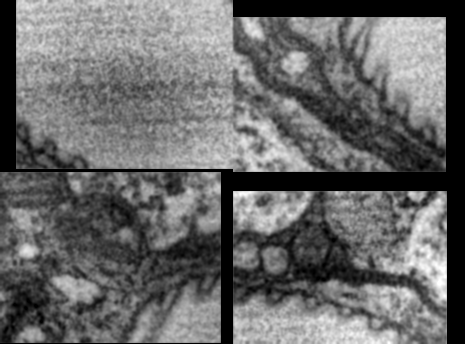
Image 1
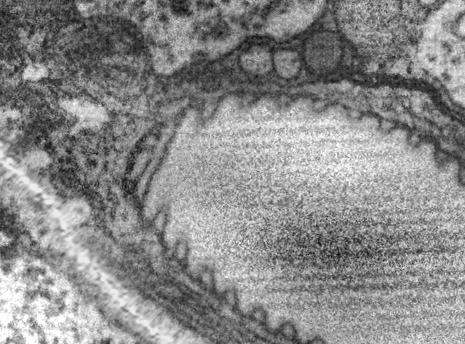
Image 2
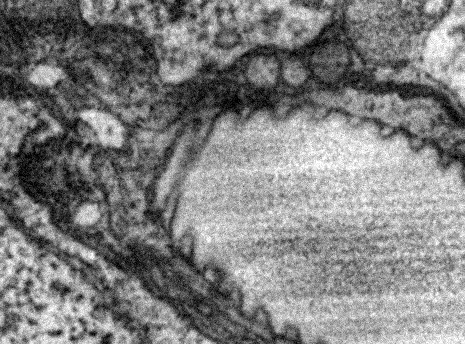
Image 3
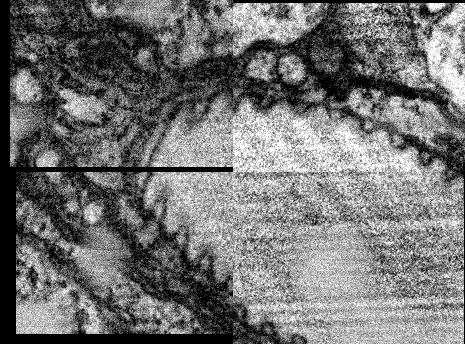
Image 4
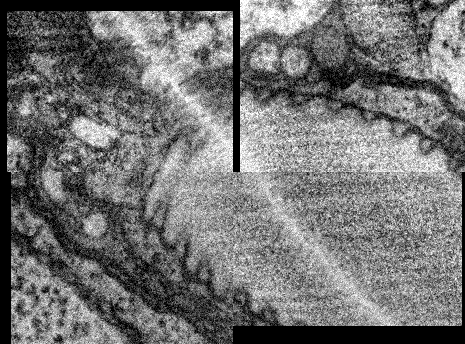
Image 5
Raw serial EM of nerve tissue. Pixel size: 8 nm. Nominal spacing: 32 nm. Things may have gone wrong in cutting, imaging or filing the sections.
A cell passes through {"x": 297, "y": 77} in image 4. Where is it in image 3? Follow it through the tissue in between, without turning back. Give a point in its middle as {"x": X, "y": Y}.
{"x": 294, "y": 74}

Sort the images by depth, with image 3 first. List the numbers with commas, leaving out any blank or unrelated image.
3, 2, 1, 5, 4

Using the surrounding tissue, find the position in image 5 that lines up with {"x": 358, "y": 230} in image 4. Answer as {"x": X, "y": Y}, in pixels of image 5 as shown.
{"x": 352, "y": 206}

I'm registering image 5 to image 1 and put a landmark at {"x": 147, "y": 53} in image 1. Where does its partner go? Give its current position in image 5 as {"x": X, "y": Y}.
{"x": 356, "y": 204}

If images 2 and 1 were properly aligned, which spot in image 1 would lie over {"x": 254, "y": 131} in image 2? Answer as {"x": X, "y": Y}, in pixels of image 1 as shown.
{"x": 242, "y": 328}

